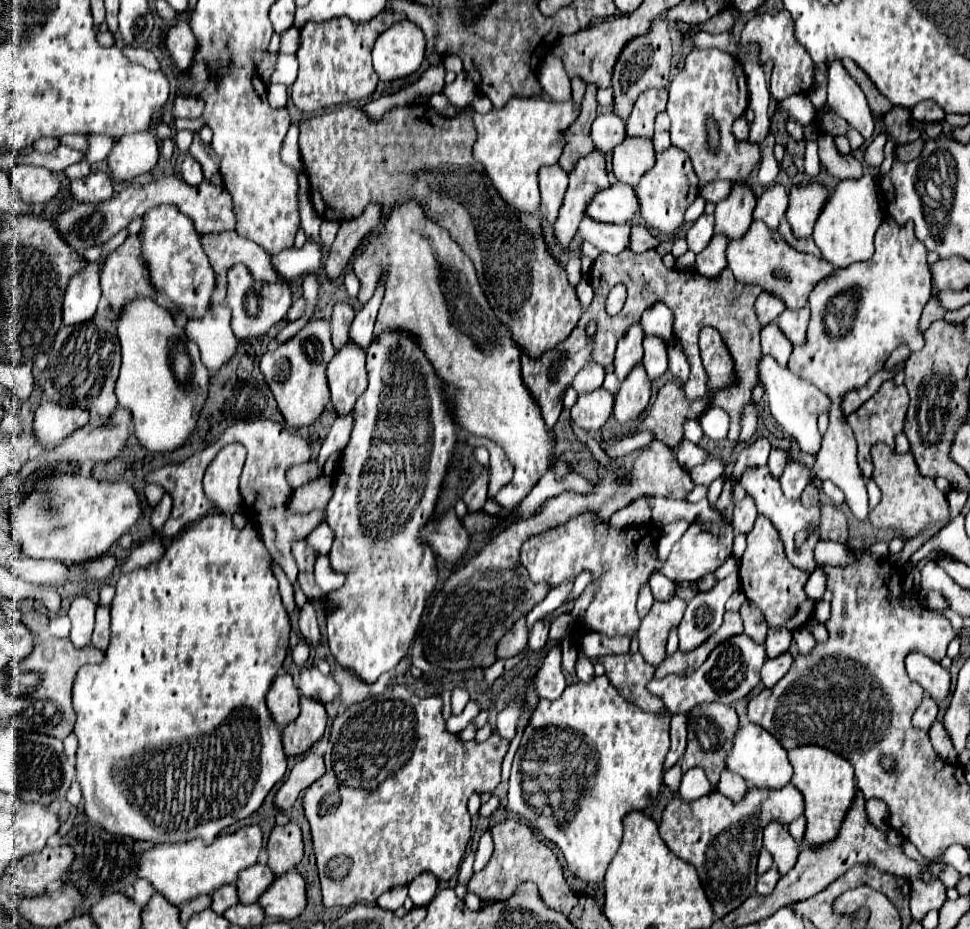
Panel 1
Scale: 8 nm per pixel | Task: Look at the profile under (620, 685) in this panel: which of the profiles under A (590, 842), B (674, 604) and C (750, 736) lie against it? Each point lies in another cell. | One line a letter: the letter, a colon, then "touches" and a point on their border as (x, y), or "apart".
A: touches (630, 701)
B: touches (646, 661)
C: apart

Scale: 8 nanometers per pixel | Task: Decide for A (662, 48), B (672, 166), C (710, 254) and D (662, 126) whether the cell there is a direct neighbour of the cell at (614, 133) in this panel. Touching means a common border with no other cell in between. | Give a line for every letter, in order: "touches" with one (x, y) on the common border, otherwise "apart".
A: touches (618, 115)
B: apart
C: apart
D: apart

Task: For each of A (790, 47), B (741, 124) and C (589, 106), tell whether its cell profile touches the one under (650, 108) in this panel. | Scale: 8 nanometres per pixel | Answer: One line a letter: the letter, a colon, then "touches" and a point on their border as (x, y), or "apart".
A: apart
B: apart
C: apart

